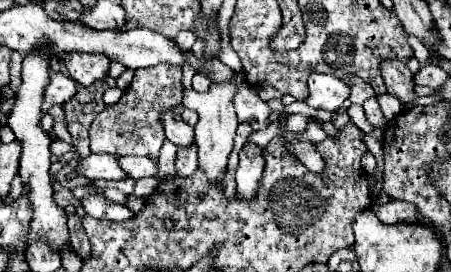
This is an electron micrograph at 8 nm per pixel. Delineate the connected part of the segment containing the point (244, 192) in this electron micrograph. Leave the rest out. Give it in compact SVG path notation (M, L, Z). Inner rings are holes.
M244 146L240 152L240 164L236 170L236 198L238 200L252 202L256 198L262 170L264 170L262 148Z

